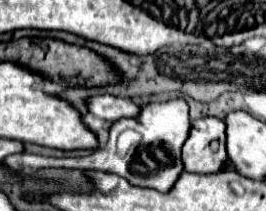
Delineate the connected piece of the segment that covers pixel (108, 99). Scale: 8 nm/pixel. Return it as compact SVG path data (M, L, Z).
M93 95L85 103L87 103L89 113L107 121L117 121L123 117L139 115L139 107L131 99L121 99L115 95Z

